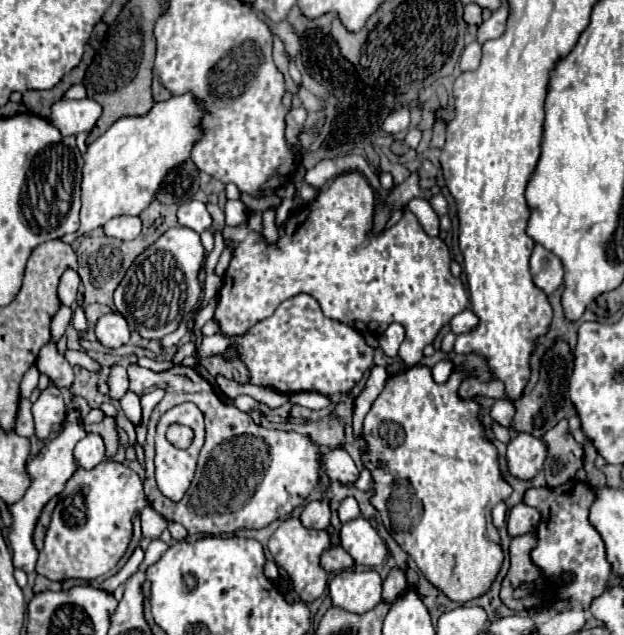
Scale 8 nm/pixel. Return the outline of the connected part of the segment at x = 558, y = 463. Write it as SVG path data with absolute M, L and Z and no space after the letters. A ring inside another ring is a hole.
M561 420L555 428L551 428L543 436L543 442L547 446L547 458L543 466L547 486L555 488L569 482L583 466L583 448L569 434L567 420Z

